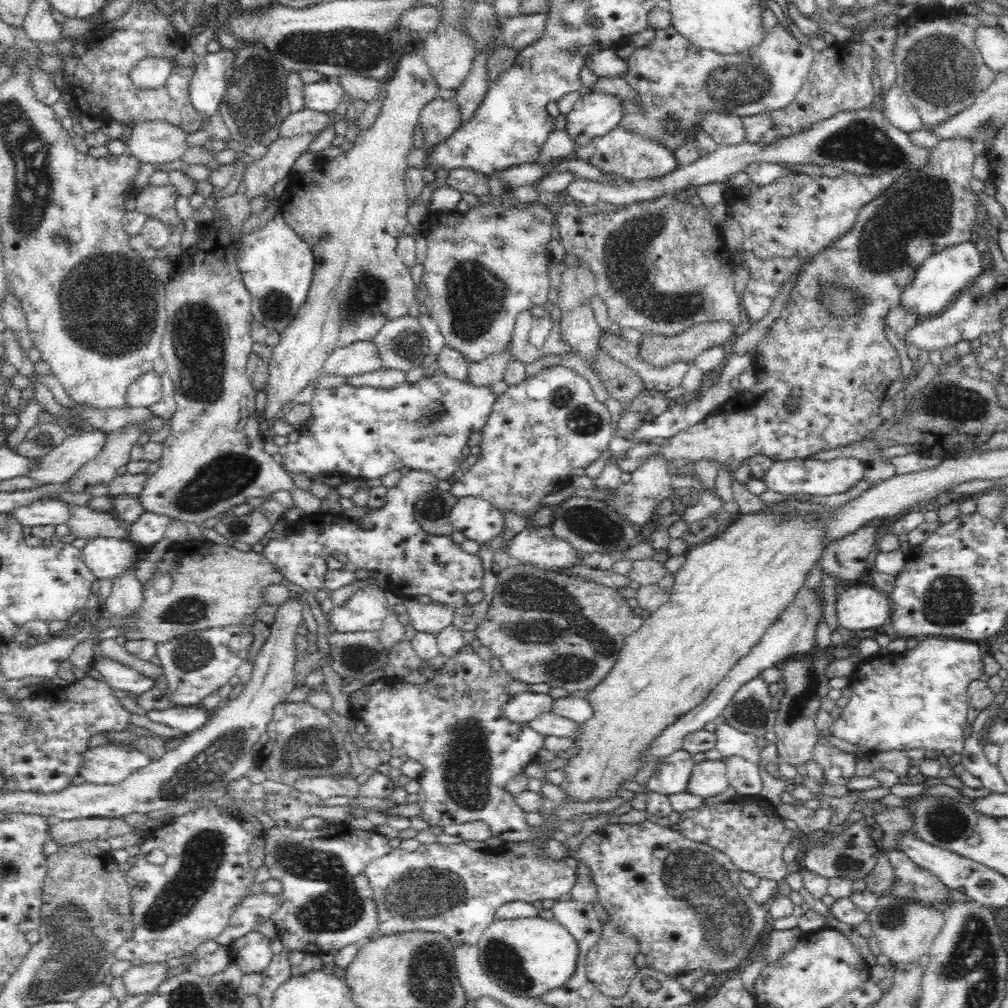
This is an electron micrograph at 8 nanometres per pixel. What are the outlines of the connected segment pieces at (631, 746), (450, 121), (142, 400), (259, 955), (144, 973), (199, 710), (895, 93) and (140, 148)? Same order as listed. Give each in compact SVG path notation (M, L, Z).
M788 497L781 501L771 502L766 504L765 508L741 514L741 517L732 522L723 532L702 541L695 545L688 554L685 555L686 562L674 573L673 587L669 599L662 604L658 610L645 615L642 624L636 632L625 638L622 650L619 654L616 664L612 670L606 675L606 678L591 690L588 701L594 707L594 716L579 726L574 744L582 749L580 754L569 760L569 765L564 769L566 778L561 785L563 790L566 790L578 802L588 801L591 798L605 798L608 796L616 796L617 789L620 788L619 783L623 780L634 781L634 776L640 770L640 759L638 756L642 754L642 750L648 746L648 743L659 733L681 717L685 712L692 710L697 704L700 704L709 694L712 689L725 677L741 657L750 654L750 651L757 642L760 642L764 633L778 618L780 614L788 608L788 604L792 604L800 592L800 588L804 587L804 582L808 578L808 574L819 565L819 561L823 558L825 550L824 540L826 540L826 528L828 525L820 519L820 516L828 516L838 512L840 506L834 507L824 505L822 503L814 503L812 499L798 499L796 497Z
M438 96L420 112L419 126L425 134L425 148L443 141L461 124L462 113L456 99L441 99Z
M154 369L145 372L141 377L137 378L128 388L126 396L127 405L136 407L140 406L148 409L150 406L158 403L164 396L162 389L162 381Z
M256 929L251 930L226 946L226 960L234 962L243 974L261 973L272 961L272 942Z
M168 961L134 965L121 978L128 994L146 995L155 991L167 979L170 968Z
M171 706L166 710L149 710L145 715L150 722L179 728L185 736L206 724L210 713L201 706Z
M898 83L887 90L884 115L890 123L900 130L910 132L921 132L923 128L922 117L910 102L906 91Z
M160 120L142 122L134 126L128 139L129 154L142 163L168 164L181 159L188 152L189 132L180 126Z

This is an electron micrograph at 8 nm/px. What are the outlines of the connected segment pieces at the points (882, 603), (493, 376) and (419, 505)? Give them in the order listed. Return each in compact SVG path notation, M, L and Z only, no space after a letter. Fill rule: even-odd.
M855 583L836 594L837 622L850 631L880 627L892 616L889 596L875 586Z
M507 346L502 353L494 354L478 363L470 363L465 381L472 386L490 386L503 380L506 364L512 360L510 346Z
M437 488L426 491L415 500L414 520L426 534L451 535L455 528L449 514L456 501L457 498L450 491L440 491Z

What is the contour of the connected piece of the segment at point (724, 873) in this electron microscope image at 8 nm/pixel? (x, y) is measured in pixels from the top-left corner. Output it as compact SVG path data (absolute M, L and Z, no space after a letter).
M644 820L643 822L638 822L638 824L604 824L595 832L592 832L590 836L586 836L586 839L581 843L580 848L574 853L573 857L576 860L584 861L590 867L592 879L594 879L594 883L598 888L601 902L608 909L608 913L610 913L610 922L602 925L602 936L600 936L598 942L590 949L585 958L588 980L604 996L622 998L626 994L629 985L637 974L638 968L635 964L635 958L639 953L645 955L646 966L672 977L678 977L689 971L698 970L698 968L712 968L712 973L716 975L722 972L730 973L732 968L746 960L746 956L750 954L752 946L756 944L756 940L758 940L758 936L762 932L764 924L766 924L766 906L760 906L752 899L751 891L742 885L740 878L741 870L734 865L734 861L727 854L703 842L689 840L680 832L674 832L669 827L660 826L658 823L653 824L648 822L648 820Z

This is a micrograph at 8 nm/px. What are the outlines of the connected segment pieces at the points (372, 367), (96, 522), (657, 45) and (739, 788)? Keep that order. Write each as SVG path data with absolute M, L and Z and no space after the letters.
M360 340L351 346L334 350L322 366L323 375L338 374L351 377L368 372L378 372L384 364L378 346L370 340Z
M70 504L72 518L66 522L66 532L75 534L76 538L128 538L128 525L120 521L111 511L97 511L90 505L85 507Z
M778 25L768 30L766 38L744 54L720 54L710 49L703 49L692 44L682 36L676 27L655 29L654 37L642 47L636 47L627 60L627 69L622 80L628 83L637 94L639 101L621 98L621 117L618 126L630 134L639 134L650 142L657 142L666 150L674 152L686 142L696 142L696 126L704 122L704 116L710 112L716 114L734 114L740 117L772 112L788 106L804 86L812 66L814 48L798 42L788 30Z
M739 757L730 758L725 762L727 767L728 785L736 791L736 797L759 795L763 788L759 766Z

